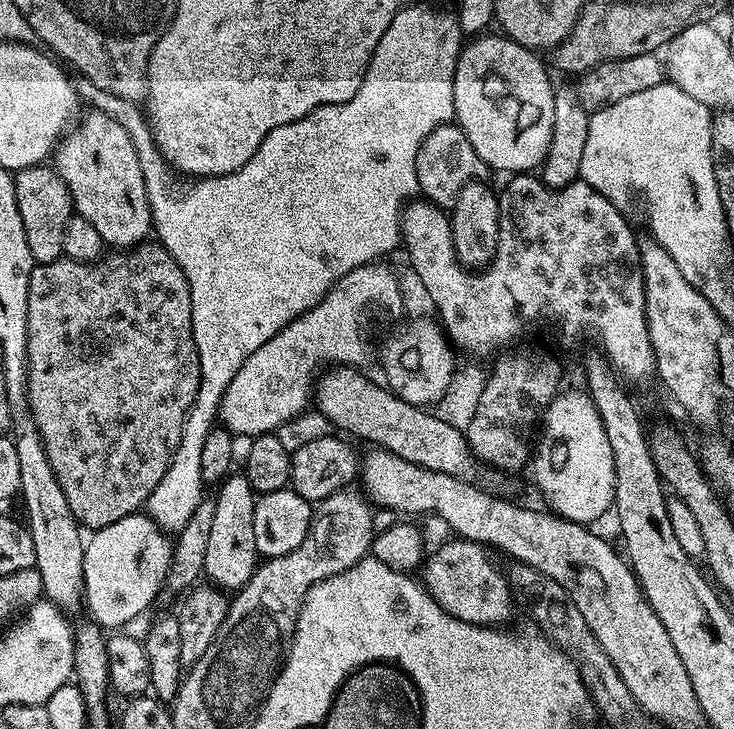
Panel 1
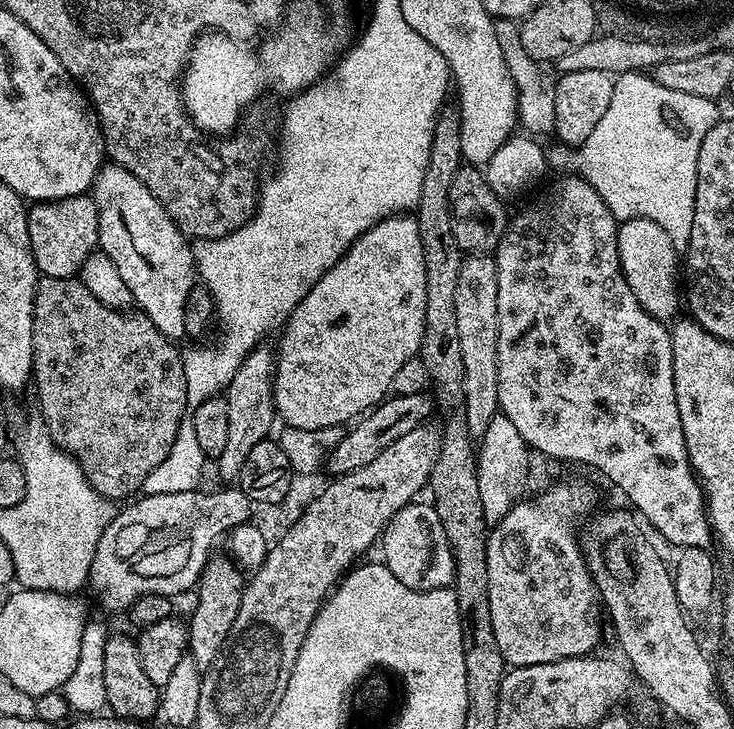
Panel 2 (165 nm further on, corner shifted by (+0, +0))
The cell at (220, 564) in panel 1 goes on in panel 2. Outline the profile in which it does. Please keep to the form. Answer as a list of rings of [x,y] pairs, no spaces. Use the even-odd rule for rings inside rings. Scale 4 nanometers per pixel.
[[[213,555],[200,573],[199,581],[195,587],[198,596],[192,615],[187,617],[188,626],[188,650],[187,655],[203,670],[208,668],[214,658],[222,650],[224,643],[228,641],[230,626],[234,626],[234,618],[238,618],[238,606],[242,606],[242,594],[246,576],[238,567],[236,561],[227,555]]]

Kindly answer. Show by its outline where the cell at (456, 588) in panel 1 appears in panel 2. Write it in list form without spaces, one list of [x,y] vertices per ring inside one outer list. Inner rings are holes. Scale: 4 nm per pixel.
[[[564,480],[561,484],[550,485],[537,500],[528,499],[521,499],[513,505],[509,513],[487,533],[487,544],[485,546],[489,570],[490,622],[493,624],[495,641],[498,642],[498,647],[502,652],[505,665],[513,668],[534,666],[542,662],[558,662],[562,658],[586,656],[597,651],[596,643],[600,640],[600,620],[596,617],[596,608],[598,612],[596,583],[592,580],[590,570],[584,561],[584,554],[580,550],[580,541],[577,536],[578,524],[576,528],[576,520],[581,519],[580,521],[583,521],[597,511],[598,505],[596,505],[595,486],[587,484],[584,480]]]

